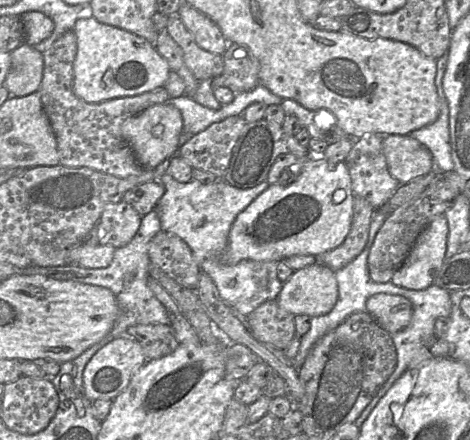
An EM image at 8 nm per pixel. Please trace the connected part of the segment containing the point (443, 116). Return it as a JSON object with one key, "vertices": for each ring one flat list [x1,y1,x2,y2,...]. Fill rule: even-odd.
{"vertices":[[448,51,437,60,435,85,440,102,440,112,437,120,410,133,410,136,429,149,433,156,435,168,444,172,454,170,450,145,449,106,442,86,447,63]]}

